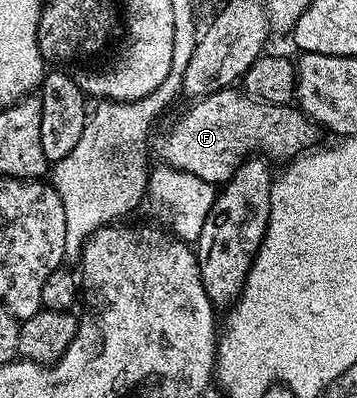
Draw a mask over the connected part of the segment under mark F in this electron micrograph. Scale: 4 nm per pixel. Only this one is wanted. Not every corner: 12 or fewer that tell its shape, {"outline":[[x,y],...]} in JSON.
{"outline":[[238,88],[193,104],[161,161],[224,184],[251,156],[286,164],[317,143],[294,104]]}

